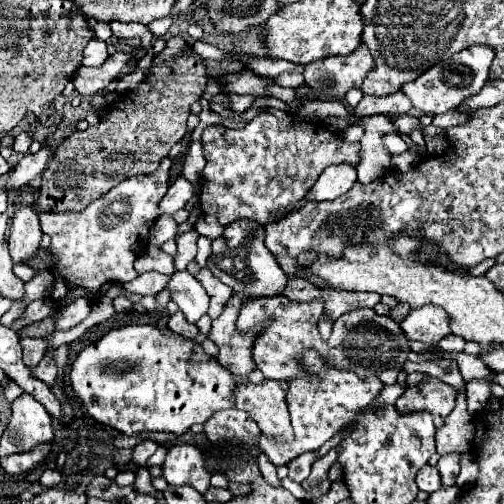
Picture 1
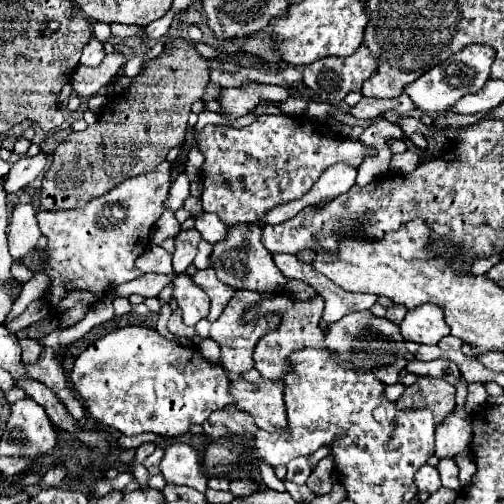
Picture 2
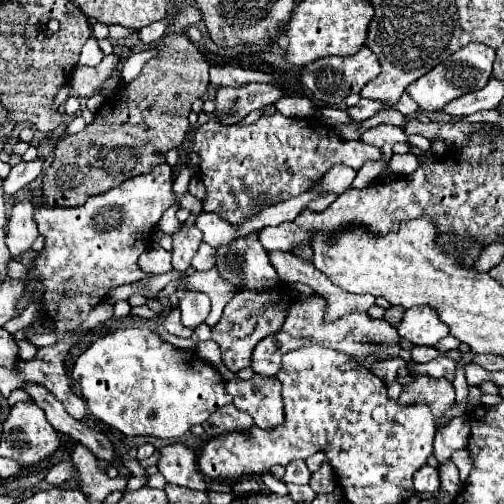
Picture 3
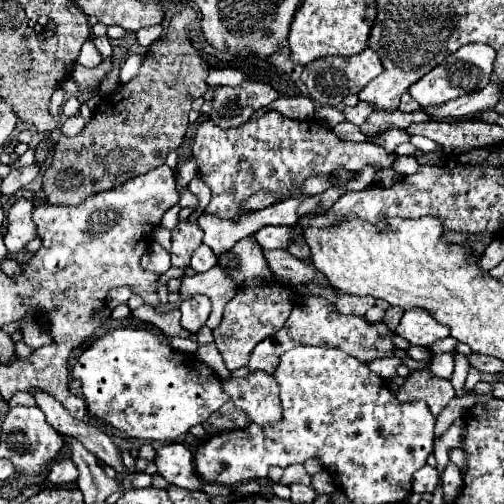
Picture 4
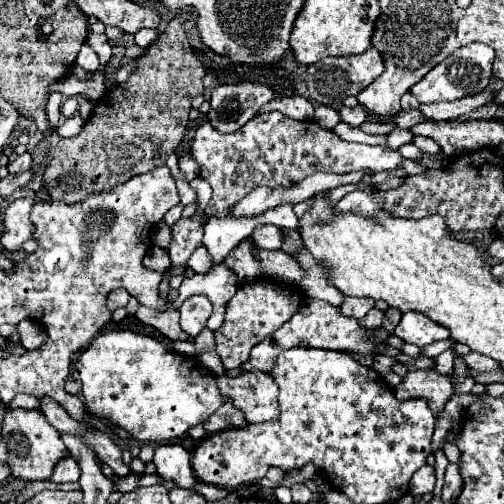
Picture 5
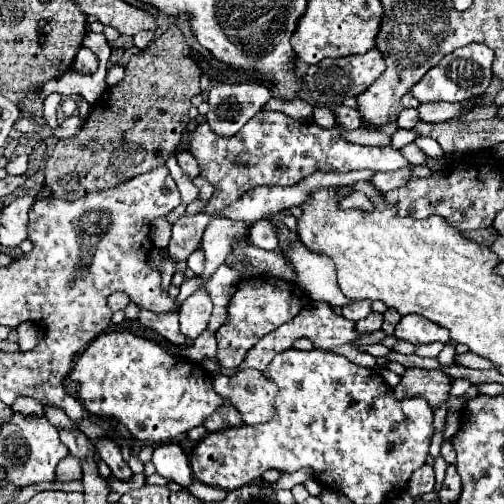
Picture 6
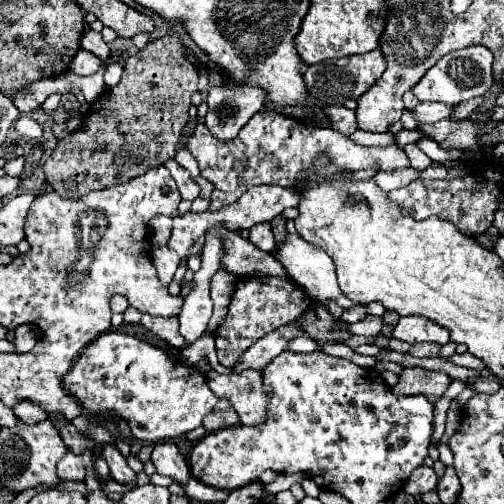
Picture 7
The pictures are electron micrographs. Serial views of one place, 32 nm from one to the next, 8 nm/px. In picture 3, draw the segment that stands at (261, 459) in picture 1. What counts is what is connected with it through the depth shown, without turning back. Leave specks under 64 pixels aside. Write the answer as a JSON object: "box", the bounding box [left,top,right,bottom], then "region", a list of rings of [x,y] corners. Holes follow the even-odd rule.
{"box":[260,472,288,494],"region":[[[264,472],[260,478],[262,478],[262,482],[270,488],[270,492],[276,492],[276,494],[288,494],[286,484],[284,484],[282,480],[276,480],[270,472]]]}

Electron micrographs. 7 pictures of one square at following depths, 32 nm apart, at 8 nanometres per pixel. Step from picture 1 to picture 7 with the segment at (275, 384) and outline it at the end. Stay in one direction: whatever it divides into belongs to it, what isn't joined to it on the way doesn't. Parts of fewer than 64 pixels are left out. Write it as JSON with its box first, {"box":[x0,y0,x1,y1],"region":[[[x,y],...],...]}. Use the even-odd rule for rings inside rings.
{"box":[208,370,270,426],"region":[[[210,370],[208,382],[216,396],[230,400],[240,416],[240,424],[256,426],[268,418],[270,394],[264,390],[262,372],[244,370],[238,374],[218,374]]]}

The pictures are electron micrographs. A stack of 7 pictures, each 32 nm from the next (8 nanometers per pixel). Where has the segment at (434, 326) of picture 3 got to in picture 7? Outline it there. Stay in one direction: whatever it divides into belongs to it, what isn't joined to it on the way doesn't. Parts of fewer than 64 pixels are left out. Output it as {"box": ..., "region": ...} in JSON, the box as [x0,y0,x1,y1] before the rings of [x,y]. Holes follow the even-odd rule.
{"box":[394,316,450,344],"region":[[[404,316],[394,328],[394,338],[404,340],[408,344],[418,344],[418,342],[438,342],[446,344],[450,342],[450,332],[436,322],[424,318],[424,316]]]}

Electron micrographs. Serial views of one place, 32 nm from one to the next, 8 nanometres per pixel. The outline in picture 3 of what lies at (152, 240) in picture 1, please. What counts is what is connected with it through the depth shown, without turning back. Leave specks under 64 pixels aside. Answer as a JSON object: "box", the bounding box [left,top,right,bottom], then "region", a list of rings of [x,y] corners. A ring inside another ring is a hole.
{"box":[158,208,176,236],"region":[[[168,208],[168,210],[162,214],[162,218],[160,218],[160,222],[158,222],[158,232],[170,234],[170,236],[176,232],[176,208]]]}

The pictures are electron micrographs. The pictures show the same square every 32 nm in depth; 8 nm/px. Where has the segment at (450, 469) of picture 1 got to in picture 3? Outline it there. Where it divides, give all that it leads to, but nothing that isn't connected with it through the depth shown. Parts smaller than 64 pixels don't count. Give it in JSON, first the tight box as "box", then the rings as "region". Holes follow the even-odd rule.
{"box":[438,460,462,496],"region":[[[446,460],[444,464],[438,466],[440,470],[440,480],[442,480],[442,488],[446,492],[450,492],[452,496],[456,496],[460,490],[462,490],[462,482],[458,478],[458,468],[452,460]]]}

